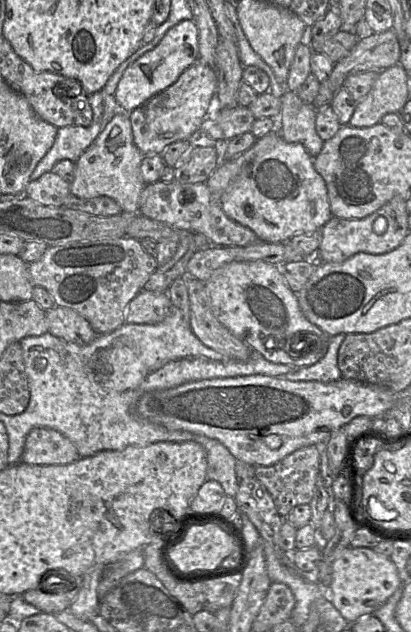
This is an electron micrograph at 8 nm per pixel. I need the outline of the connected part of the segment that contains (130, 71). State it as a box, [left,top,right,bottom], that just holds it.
[115,19,199,113]

